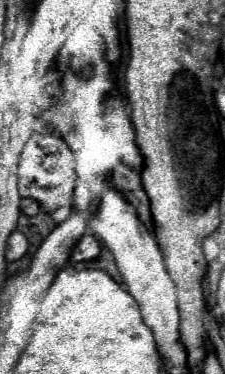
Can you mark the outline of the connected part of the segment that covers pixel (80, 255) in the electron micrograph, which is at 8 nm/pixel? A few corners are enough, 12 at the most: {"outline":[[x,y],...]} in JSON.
{"outline":[[85,234],[69,262],[87,262],[101,252],[99,240]]}

